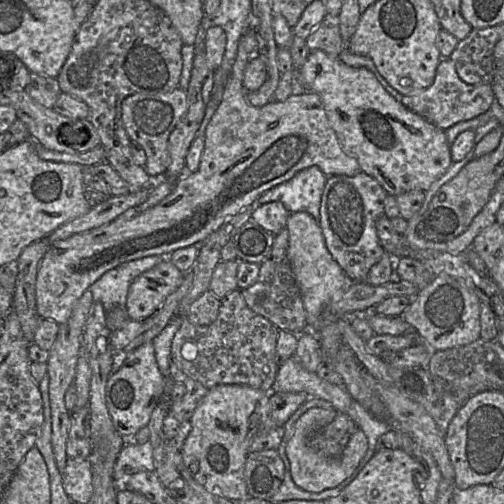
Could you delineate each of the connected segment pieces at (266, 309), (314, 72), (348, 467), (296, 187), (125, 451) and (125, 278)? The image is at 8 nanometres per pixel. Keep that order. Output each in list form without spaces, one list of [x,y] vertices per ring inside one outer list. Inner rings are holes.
[[[285,227],[275,234],[269,255],[259,264],[260,269],[257,281],[249,287],[241,289],[241,293],[252,311],[268,319],[279,330],[285,329],[300,333],[303,330],[307,330],[307,318],[300,289],[287,257],[288,246],[289,234]]]
[[[322,50],[310,51],[300,70],[293,68],[281,75],[273,101],[283,101],[292,94],[302,94],[308,91],[319,95],[328,121],[343,150],[355,157],[361,171],[375,178],[389,195],[396,197],[412,190],[427,191],[453,162],[451,145],[447,141],[445,131],[397,101],[365,67],[346,65],[338,57],[332,57]]]
[[[333,407],[310,408],[297,420],[294,433],[286,444],[286,456],[290,464],[291,477],[294,483],[305,491],[317,493],[328,488],[335,488],[352,475],[367,452],[368,440],[361,429],[357,429],[352,434],[342,454],[337,458],[324,457],[309,445],[310,435],[331,423],[336,414],[337,411]]]
[[[317,166],[307,167],[291,179],[263,192],[257,203],[280,201],[290,213],[305,211],[318,221],[326,179]]]
[[[150,441],[128,443],[120,451],[113,470],[117,487],[123,487],[130,475],[141,471],[154,471],[153,449]]]
[[[161,255],[146,256],[143,258],[124,262],[117,267],[108,270],[100,278],[98,278],[88,289],[93,294],[94,302],[101,302],[106,312],[115,306],[125,307],[128,290],[133,280],[143,272],[153,268],[154,266],[162,262],[166,257],[167,256]]]

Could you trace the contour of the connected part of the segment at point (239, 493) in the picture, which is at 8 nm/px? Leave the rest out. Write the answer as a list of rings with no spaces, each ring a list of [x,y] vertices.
[[[220,384],[210,388],[196,407],[191,431],[182,446],[183,461],[196,482],[229,500],[249,497],[244,467],[253,436],[268,416],[269,393],[247,385]]]

